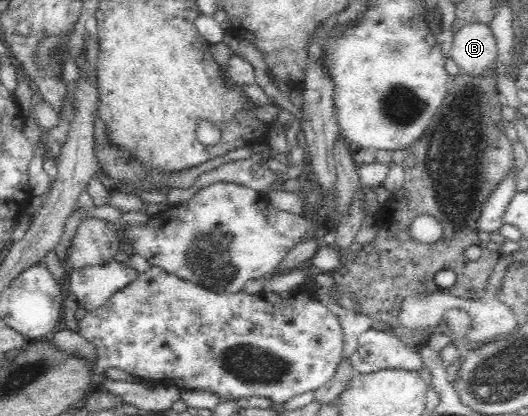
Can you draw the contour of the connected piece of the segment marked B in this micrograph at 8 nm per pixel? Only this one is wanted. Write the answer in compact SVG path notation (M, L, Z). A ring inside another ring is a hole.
M469 20L456 29L451 57L459 69L469 73L482 72L497 57L497 40L490 22Z

